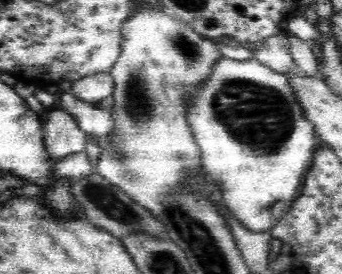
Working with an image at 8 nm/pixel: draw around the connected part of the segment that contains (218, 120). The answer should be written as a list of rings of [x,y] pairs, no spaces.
[[[224,56],[191,105],[189,120],[201,150],[203,169],[219,188],[223,205],[250,232],[268,232],[298,197],[304,171],[315,157],[318,145],[314,124],[299,104],[291,82],[254,58],[239,61]]]

